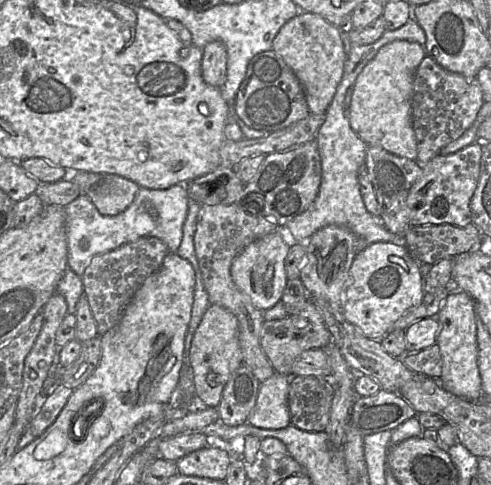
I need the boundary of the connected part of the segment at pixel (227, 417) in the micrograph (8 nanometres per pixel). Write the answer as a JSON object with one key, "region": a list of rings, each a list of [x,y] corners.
{"region":[[[242,363],[230,376],[217,406],[219,419],[228,426],[247,422],[254,409],[261,382]]]}

